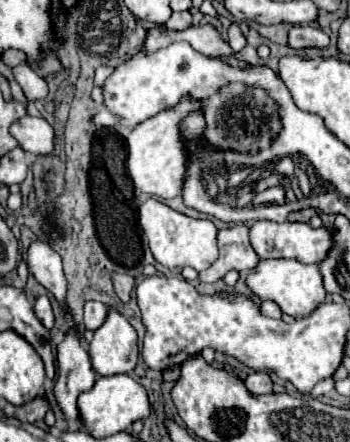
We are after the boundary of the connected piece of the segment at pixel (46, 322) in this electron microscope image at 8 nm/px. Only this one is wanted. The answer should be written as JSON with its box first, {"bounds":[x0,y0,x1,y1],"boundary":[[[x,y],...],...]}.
{"bounds":[33,296,55,330],"boundary":[[[39,296],[39,298],[35,300],[33,308],[35,308],[35,316],[41,320],[41,324],[43,324],[47,330],[51,330],[53,324],[55,324],[55,320],[53,320],[53,312],[51,312],[51,302],[49,302],[49,298],[47,298],[47,296]]]}

